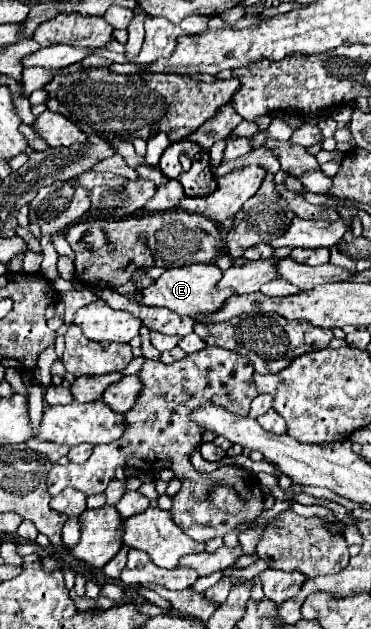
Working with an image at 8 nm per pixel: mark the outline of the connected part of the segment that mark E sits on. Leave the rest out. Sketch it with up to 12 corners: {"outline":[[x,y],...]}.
{"outline":[[216,263],[166,269],[140,305],[178,315],[212,313],[232,295],[216,289]]}

